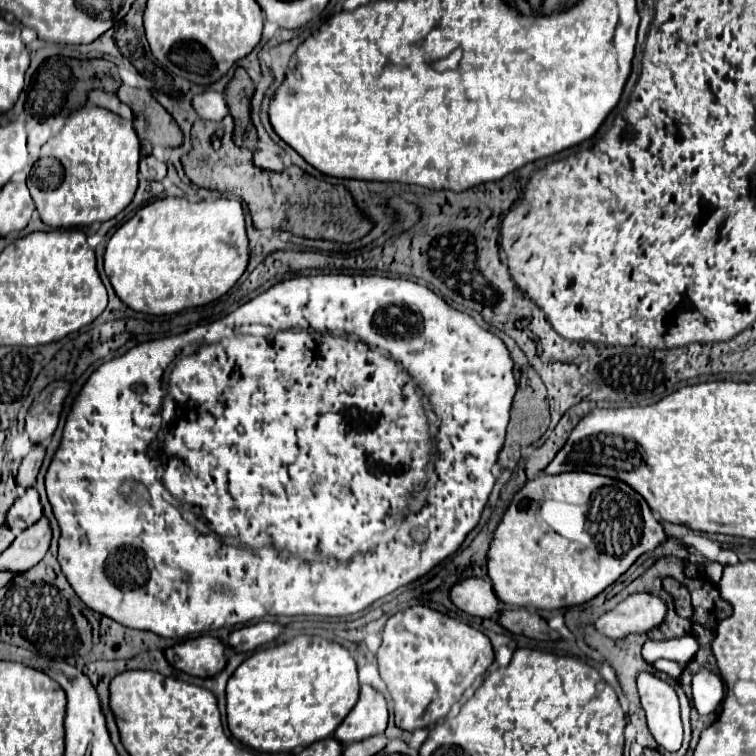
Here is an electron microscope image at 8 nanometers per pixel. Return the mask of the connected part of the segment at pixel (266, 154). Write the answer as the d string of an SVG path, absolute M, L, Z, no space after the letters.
M256 147L252 151L252 163L266 171L282 171L284 169L280 157L272 149L266 149L266 147Z

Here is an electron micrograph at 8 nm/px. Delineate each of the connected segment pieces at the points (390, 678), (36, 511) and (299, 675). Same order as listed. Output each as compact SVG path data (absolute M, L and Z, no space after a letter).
M410 607L398 611L386 621L382 633L382 645L376 657L378 657L380 675L388 685L388 693L394 701L396 725L404 731L416 731L416 729L432 727L438 719L448 715L450 707L462 697L462 693L474 683L474 679L488 671L488 667L494 661L494 651L490 639L482 631L456 618L448 617L440 611L434 611L430 607L414 607L414 609Z
M26 489L24 497L20 497L10 511L6 513L6 525L10 529L28 529L42 517L42 503L36 489Z
M296 637L272 649L256 651L230 677L226 686L227 724L234 739L258 753L284 753L330 737L358 701L358 673L352 655L322 637Z

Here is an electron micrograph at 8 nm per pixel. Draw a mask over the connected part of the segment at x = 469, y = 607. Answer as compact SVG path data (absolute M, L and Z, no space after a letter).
M478 577L464 579L452 587L450 599L468 615L484 619L494 619L502 611L490 579L478 579Z

